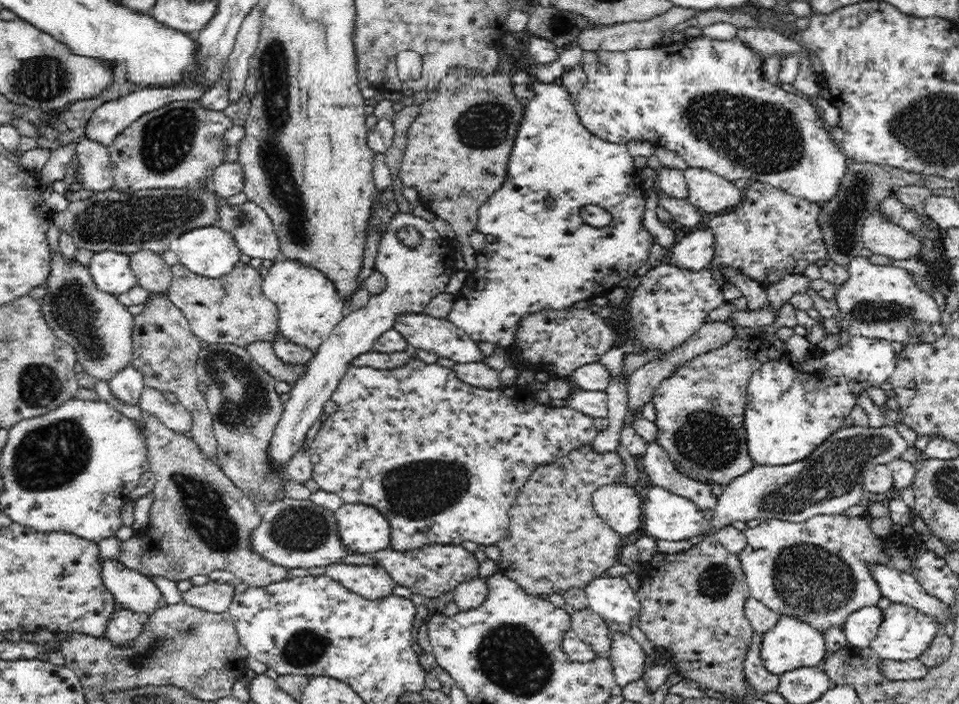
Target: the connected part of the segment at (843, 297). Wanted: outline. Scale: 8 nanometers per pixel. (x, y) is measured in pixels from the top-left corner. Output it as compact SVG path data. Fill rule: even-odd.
M856 257L846 266L847 278L835 288L837 319L849 328L852 335L860 334L871 339L908 343L911 335L930 324L941 324L942 312L932 295L919 290L914 278L905 269L893 265L872 264L865 257Z

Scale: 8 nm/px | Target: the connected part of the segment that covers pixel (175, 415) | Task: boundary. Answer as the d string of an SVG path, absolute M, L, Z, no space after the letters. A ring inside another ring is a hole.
M145 386L139 399L143 413L153 413L170 430L178 434L191 430L193 414L188 412L182 404L168 401L161 390Z

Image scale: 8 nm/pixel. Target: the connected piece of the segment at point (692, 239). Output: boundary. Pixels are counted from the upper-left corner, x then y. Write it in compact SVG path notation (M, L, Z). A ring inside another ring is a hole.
M706 226L696 230L676 243L669 251L666 262L686 271L701 271L709 268L714 256L715 237Z

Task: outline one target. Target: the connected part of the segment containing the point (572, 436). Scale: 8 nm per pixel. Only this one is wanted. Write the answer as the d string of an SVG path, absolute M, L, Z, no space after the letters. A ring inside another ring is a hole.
M411 357L410 360L392 369L351 365L339 378L338 386L331 393L331 399L338 405L338 410L323 417L306 444L306 452L310 454L313 466L313 479L320 486L319 490L337 494L348 504L364 503L384 515L390 525L389 547L399 554L422 550L422 548L432 545L461 545L466 540L479 545L496 545L498 542L502 542L507 534L510 524L510 507L536 468L552 464L570 452L588 446L598 434L598 429L596 429L591 416L566 405L552 407L551 404L539 403L534 396L531 398L528 396L528 391L530 389L526 386L500 386L497 389L471 387L458 379L454 369L440 366L437 363L428 364L417 357Z

